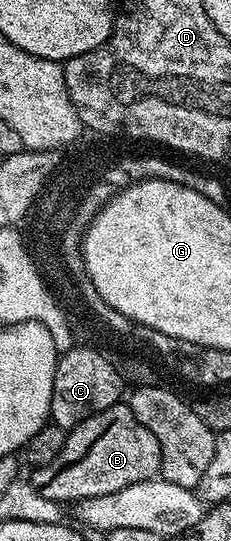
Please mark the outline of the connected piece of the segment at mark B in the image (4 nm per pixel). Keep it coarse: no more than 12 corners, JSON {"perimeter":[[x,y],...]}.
{"perimeter":[[118,403],[68,430],[33,469],[76,503],[152,481],[159,439]]}

